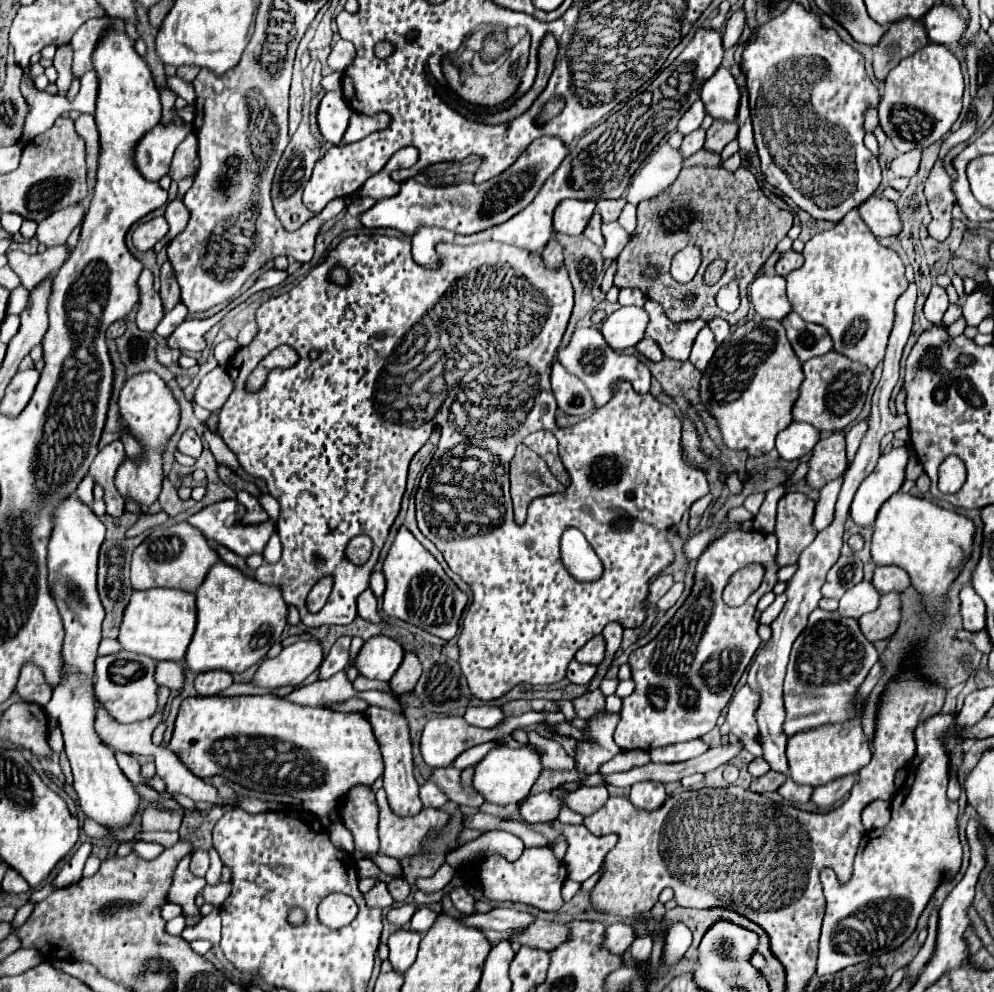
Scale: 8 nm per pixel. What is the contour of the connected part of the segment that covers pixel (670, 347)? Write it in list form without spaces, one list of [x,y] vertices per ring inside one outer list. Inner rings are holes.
[[[646,301],[644,309],[648,311],[648,327],[646,335],[658,343],[666,359],[674,361],[686,361],[692,349],[692,343],[698,335],[698,331],[706,325],[706,321],[688,321],[688,323],[672,323],[664,315],[662,307],[656,301]]]

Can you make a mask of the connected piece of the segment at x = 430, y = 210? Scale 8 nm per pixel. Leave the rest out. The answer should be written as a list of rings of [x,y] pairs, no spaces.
[[[542,137],[536,139],[510,169],[506,169],[504,173],[482,185],[460,183],[450,187],[426,187],[416,183],[414,179],[408,179],[402,183],[402,189],[396,197],[378,201],[372,209],[360,215],[360,221],[368,229],[392,227],[408,237],[412,237],[412,233],[416,233],[420,225],[436,225],[460,235],[480,233],[520,213],[536,197],[538,189],[552,175],[552,171],[556,171],[566,153],[568,149],[558,137]]]

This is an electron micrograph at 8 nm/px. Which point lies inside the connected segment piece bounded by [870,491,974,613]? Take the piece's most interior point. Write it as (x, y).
(931, 544)

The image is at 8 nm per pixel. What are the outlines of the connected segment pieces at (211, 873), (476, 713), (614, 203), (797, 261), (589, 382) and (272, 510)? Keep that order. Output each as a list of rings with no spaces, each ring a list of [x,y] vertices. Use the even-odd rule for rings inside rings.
[[[214,847],[208,849],[208,855],[210,855],[210,867],[208,867],[208,873],[206,873],[206,881],[208,881],[210,885],[216,885],[218,879],[220,879],[220,871],[222,871],[220,857],[218,857],[218,853],[214,851]]]
[[[480,705],[480,707],[468,707],[464,719],[474,727],[494,727],[504,719],[504,713],[494,705]]]
[[[620,197],[620,199],[600,199],[596,205],[598,205],[602,222],[609,223],[618,219],[620,211],[626,205],[626,199],[624,197]]]
[[[786,251],[786,253],[782,253],[780,255],[780,259],[778,259],[778,263],[776,263],[776,273],[778,275],[788,275],[790,271],[794,271],[794,269],[798,269],[800,265],[804,263],[804,257],[800,255],[800,253],[796,253],[796,251]]]
[[[592,327],[578,329],[578,333],[572,333],[570,343],[566,347],[558,349],[558,361],[572,375],[576,375],[584,381],[584,385],[592,393],[596,407],[604,405],[610,399],[612,379],[628,379],[636,393],[648,393],[648,389],[650,389],[650,379],[652,379],[650,369],[644,363],[640,363],[634,355],[622,355],[622,353],[616,353],[614,349],[610,349],[608,343],[604,341],[602,333],[598,333],[598,329],[592,329]]]
[[[262,495],[262,497],[260,497],[260,505],[266,509],[266,513],[270,515],[272,521],[278,521],[280,505],[278,505],[278,501],[276,501],[274,497],[270,497],[270,495]]]

